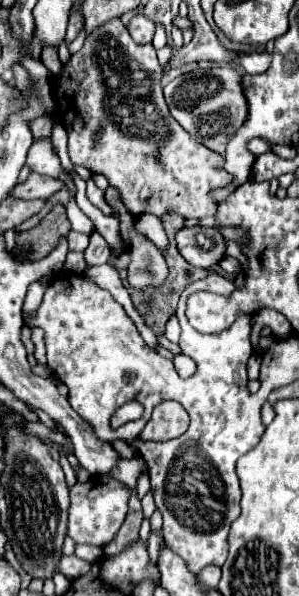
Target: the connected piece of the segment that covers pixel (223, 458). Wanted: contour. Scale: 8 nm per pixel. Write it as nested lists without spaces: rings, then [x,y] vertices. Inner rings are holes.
[[[59,273],[59,281],[51,281],[51,285],[47,287],[43,301],[37,309],[37,315],[31,321],[27,321],[29,325],[37,325],[45,331],[47,365],[49,365],[51,373],[69,387],[71,407],[85,421],[89,421],[93,425],[93,429],[95,429],[95,433],[101,441],[111,443],[115,439],[123,439],[129,445],[135,445],[135,449],[147,461],[149,475],[151,475],[151,487],[153,487],[153,493],[155,493],[155,503],[157,503],[157,509],[163,515],[165,543],[177,555],[181,555],[187,561],[187,565],[193,573],[199,573],[209,563],[223,565],[225,559],[227,559],[227,533],[229,533],[229,525],[239,517],[239,499],[241,499],[241,489],[237,489],[235,463],[241,455],[245,455],[251,447],[255,447],[259,443],[261,435],[265,433],[265,425],[261,421],[261,407],[265,405],[269,393],[273,389],[281,387],[281,383],[273,381],[271,387],[265,387],[257,393],[249,393],[249,389],[247,389],[249,381],[247,362],[253,354],[250,341],[251,316],[239,316],[227,331],[221,331],[219,335],[203,335],[187,323],[185,301],[193,291],[199,291],[199,289],[207,289],[211,293],[225,295],[225,297],[235,291],[233,283],[227,277],[209,275],[201,281],[187,285],[185,291],[181,293],[181,299],[179,299],[179,305],[177,305],[177,317],[179,317],[179,323],[181,323],[179,345],[181,345],[183,353],[189,355],[197,363],[197,373],[189,379],[181,379],[169,359],[155,355],[155,351],[151,351],[145,345],[145,341],[141,339],[135,323],[125,313],[125,309],[109,295],[109,291],[101,289],[99,285],[95,285],[93,281],[89,281],[83,275]],[[165,399],[179,401],[185,407],[185,411],[191,417],[189,429],[179,439],[171,439],[171,441],[163,441],[163,443],[141,441],[139,433],[145,427],[147,419],[151,417],[153,407],[157,403],[165,401]],[[129,401],[139,401],[143,405],[141,419],[129,421],[129,423],[121,425],[119,429],[111,429],[109,421],[111,421],[113,413]]]

